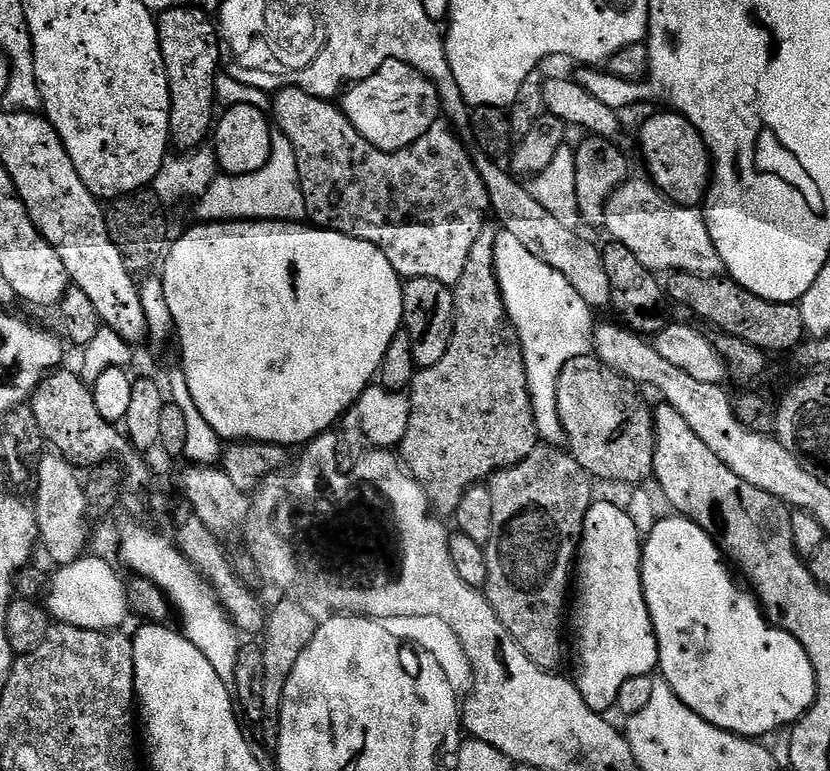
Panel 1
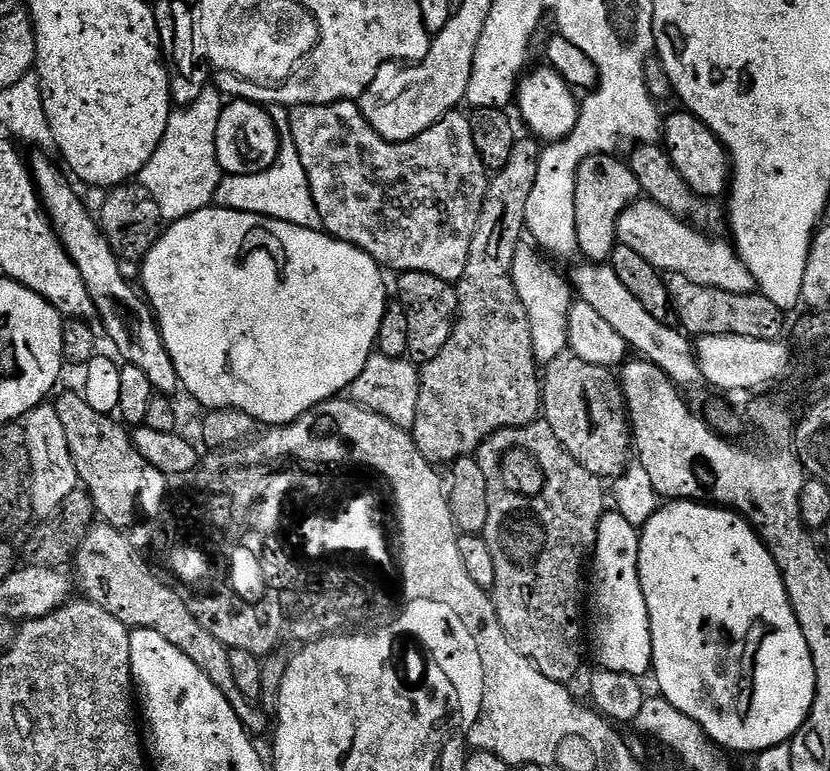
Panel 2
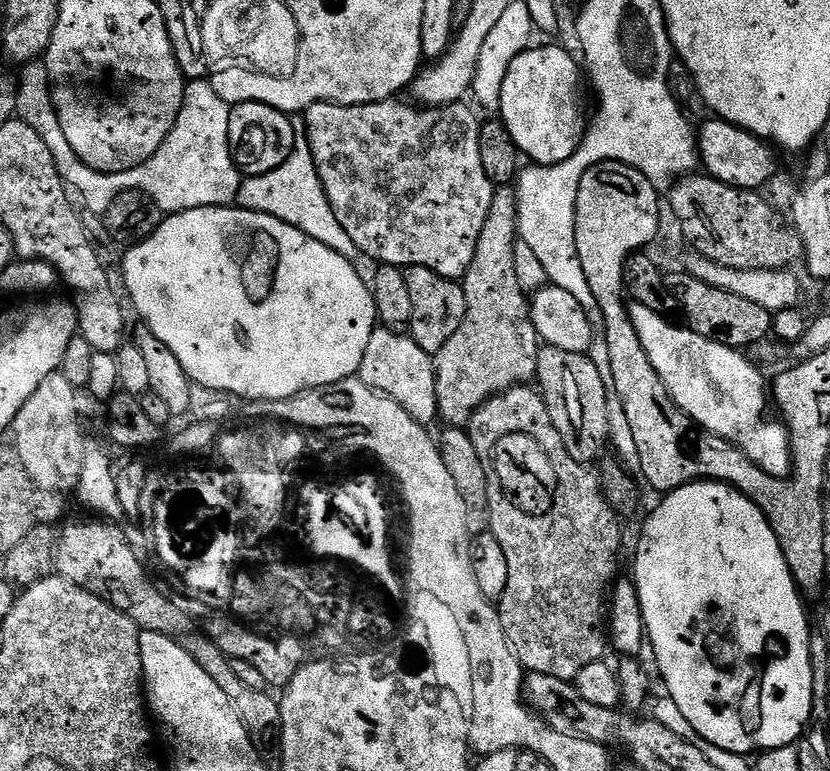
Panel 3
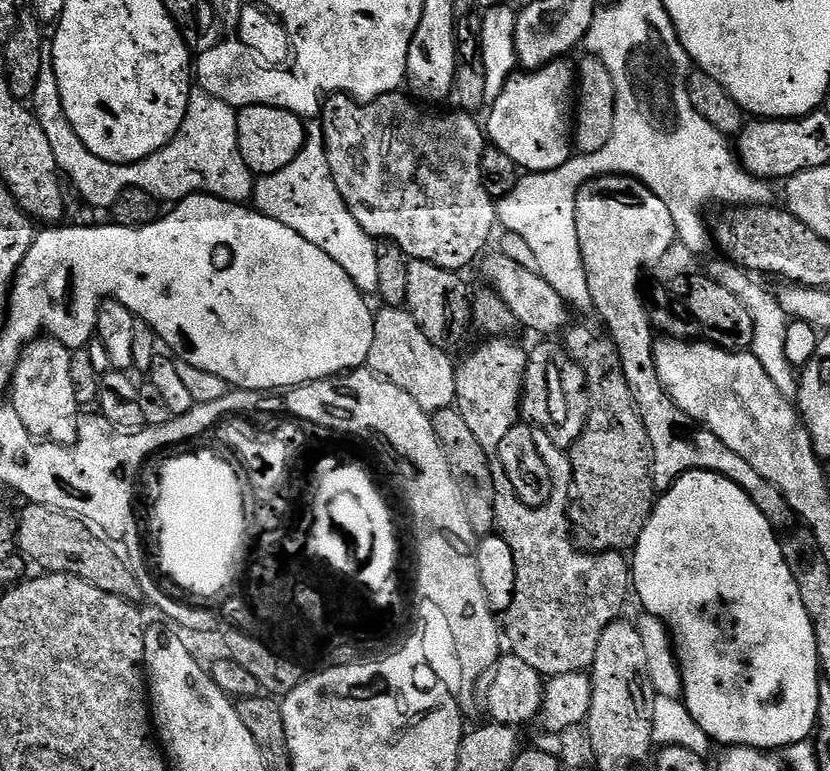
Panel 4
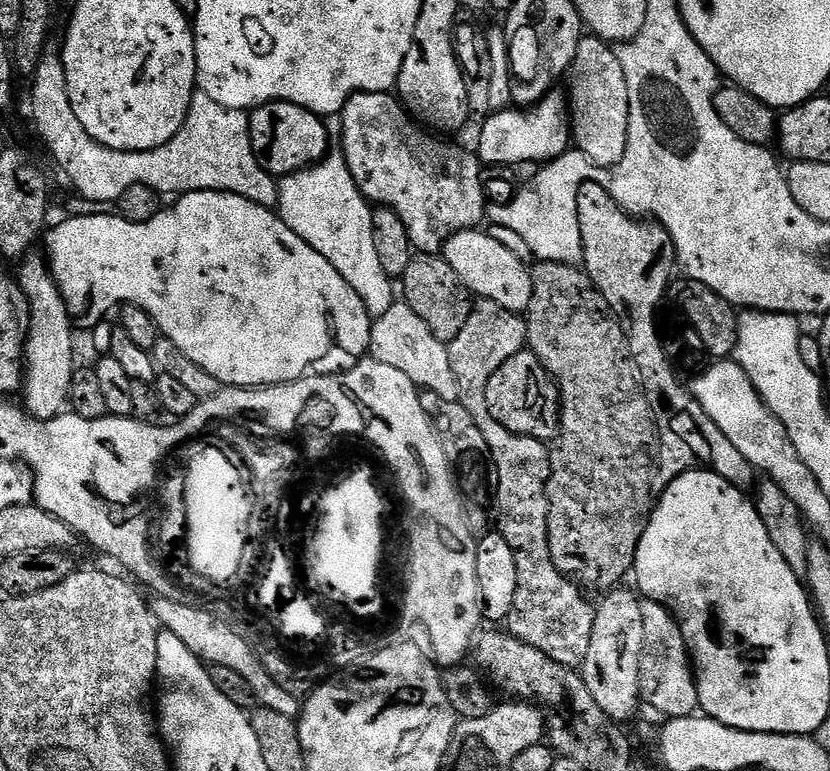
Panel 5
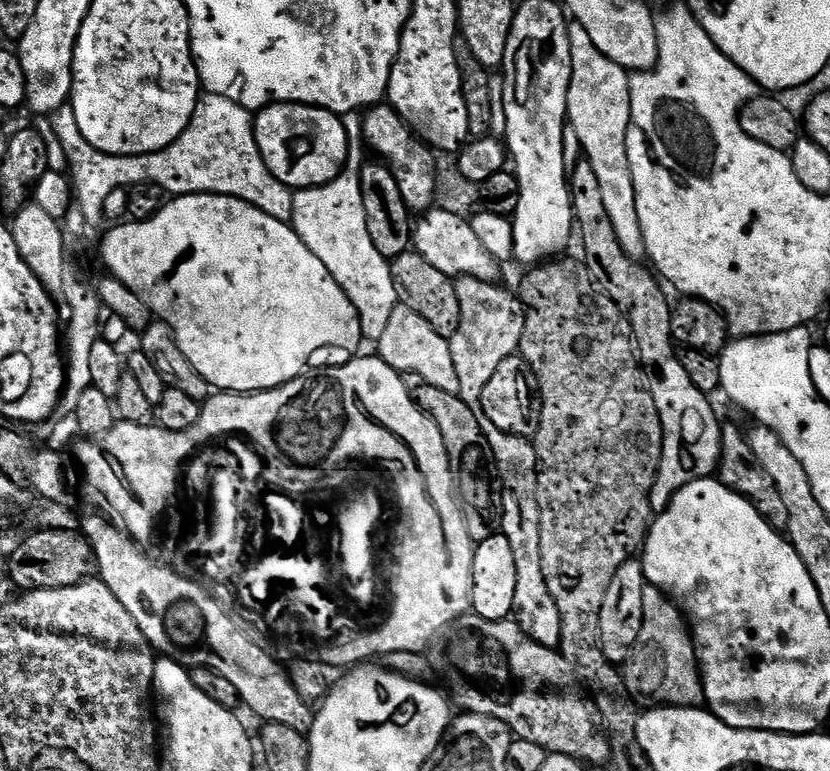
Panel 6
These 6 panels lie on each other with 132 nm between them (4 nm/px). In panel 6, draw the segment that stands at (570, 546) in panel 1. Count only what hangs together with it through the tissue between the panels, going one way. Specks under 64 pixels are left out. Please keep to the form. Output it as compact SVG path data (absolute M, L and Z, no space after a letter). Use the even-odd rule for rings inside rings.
M461 276L456 280L460 321L458 330L450 338L450 354L454 358L454 371L458 374L458 394L462 402L474 410L478 426L482 426L482 434L488 439L492 461L496 463L496 473L500 475L500 490L504 497L500 503L502 511L498 527L506 542L510 542L510 551L514 554L514 566L518 573L512 607L514 619L531 640L547 648L559 649L562 618L558 614L558 606L554 606L554 598L550 598L550 590L542 574L540 511L536 497L536 446L527 436L511 436L498 430L486 418L480 405L486 382L490 382L490 377L506 358L519 353L524 329L524 303L515 291L507 292L498 285L499 283L479 280L473 276Z

